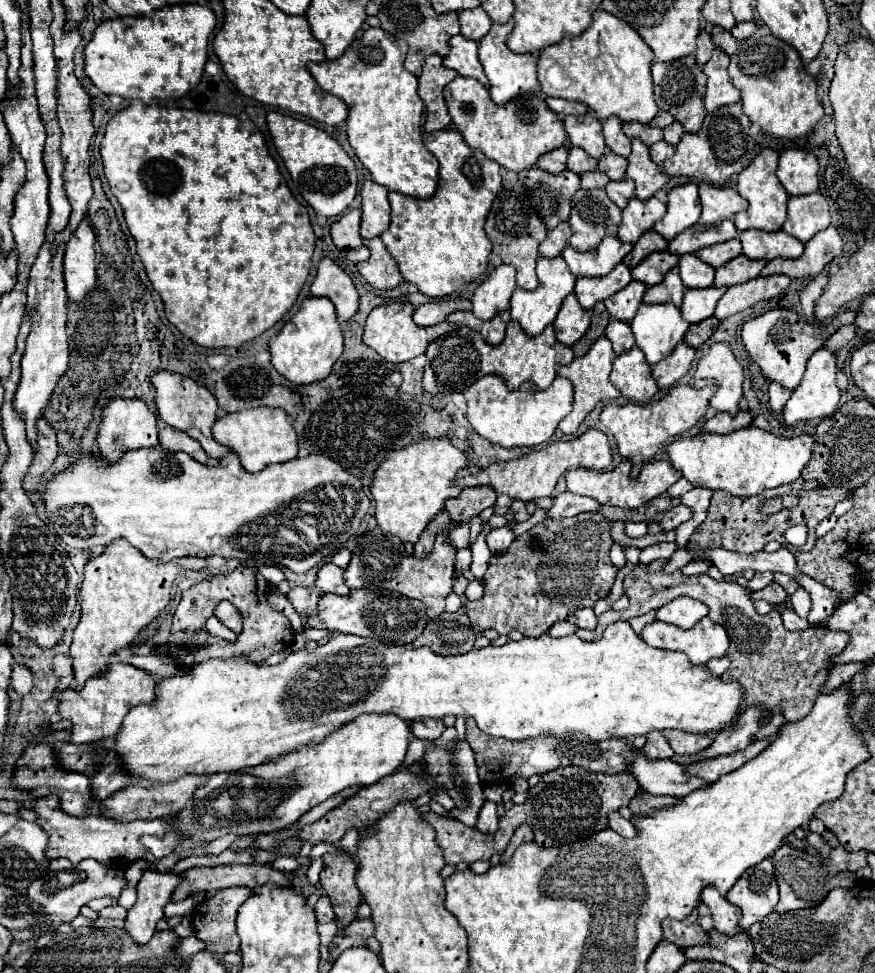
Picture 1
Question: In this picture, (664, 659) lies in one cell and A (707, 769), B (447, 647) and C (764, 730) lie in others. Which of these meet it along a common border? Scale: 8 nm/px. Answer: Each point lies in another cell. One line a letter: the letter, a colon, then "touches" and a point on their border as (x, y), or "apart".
A: apart
B: touches (440, 654)
C: touches (728, 725)

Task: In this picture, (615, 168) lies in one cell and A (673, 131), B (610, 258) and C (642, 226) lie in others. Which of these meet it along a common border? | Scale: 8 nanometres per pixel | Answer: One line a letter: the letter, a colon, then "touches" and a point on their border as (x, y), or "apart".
A: apart
B: apart
C: apart

